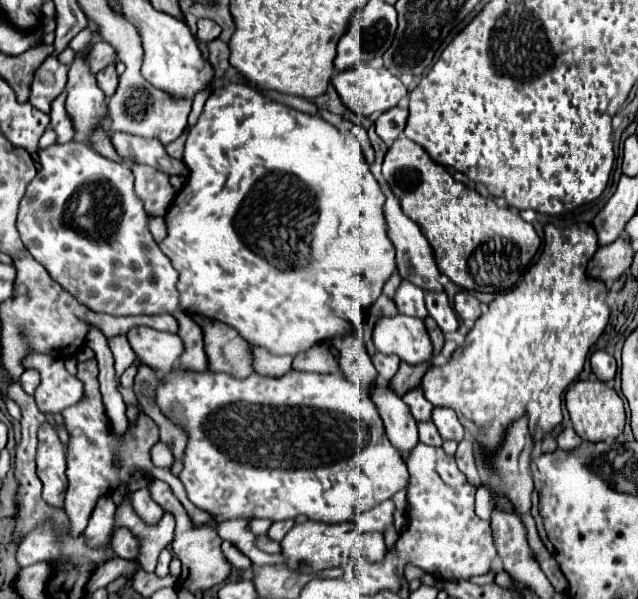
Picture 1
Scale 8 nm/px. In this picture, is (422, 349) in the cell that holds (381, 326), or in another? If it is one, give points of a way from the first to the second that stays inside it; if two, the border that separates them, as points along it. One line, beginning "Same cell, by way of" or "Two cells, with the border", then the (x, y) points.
Same cell, by way of (395, 331), (408, 352), (417, 358)

